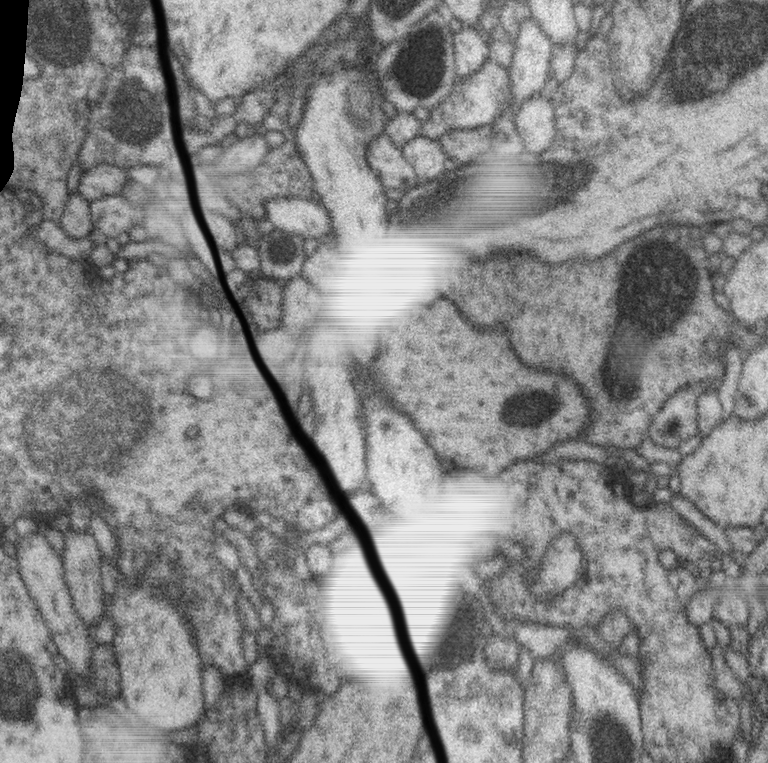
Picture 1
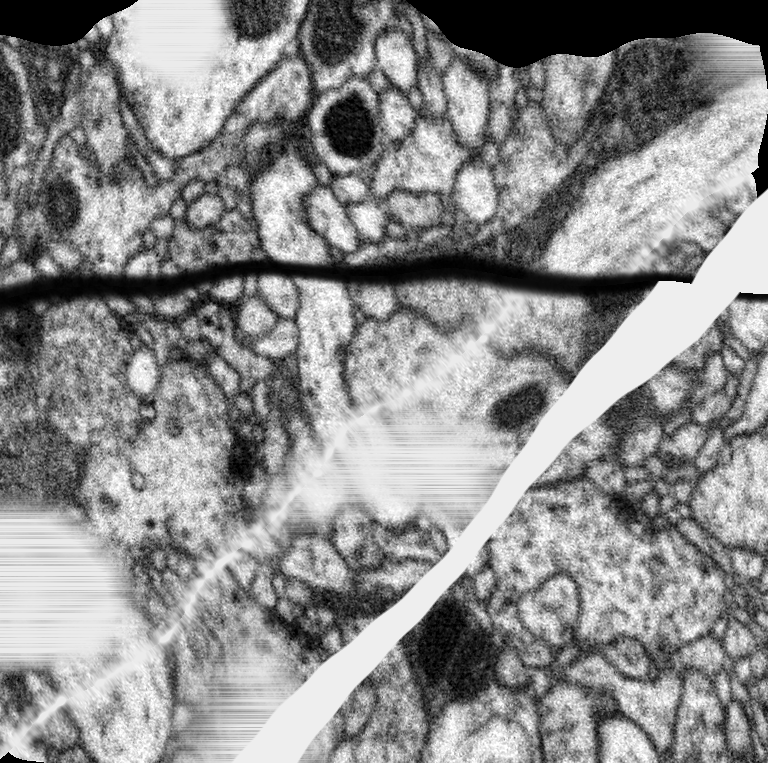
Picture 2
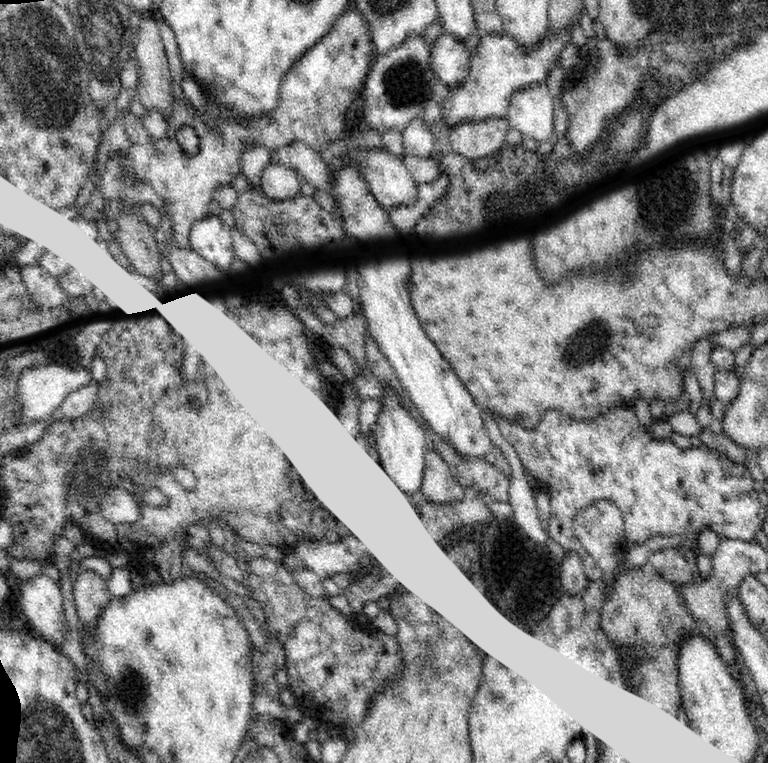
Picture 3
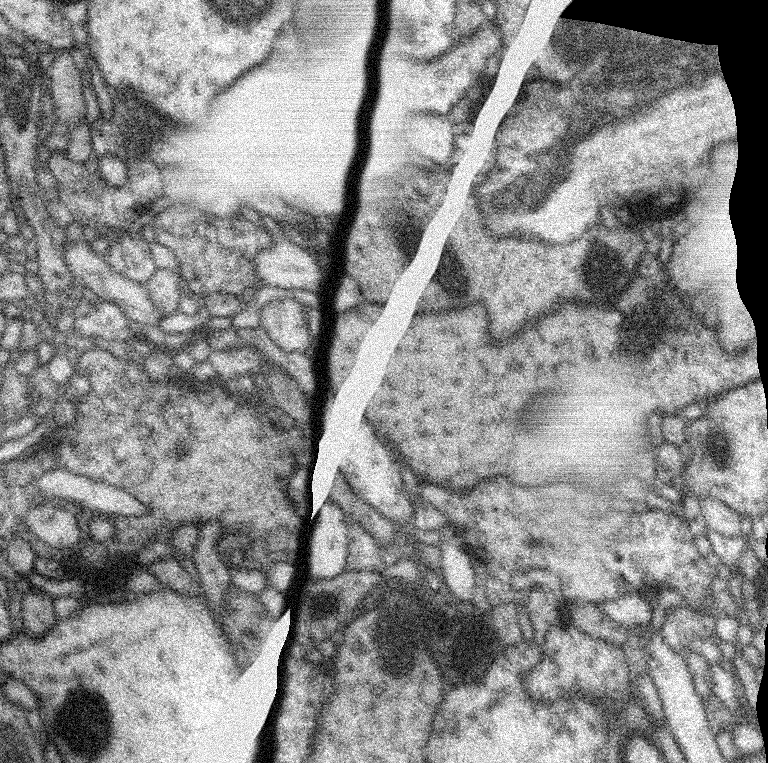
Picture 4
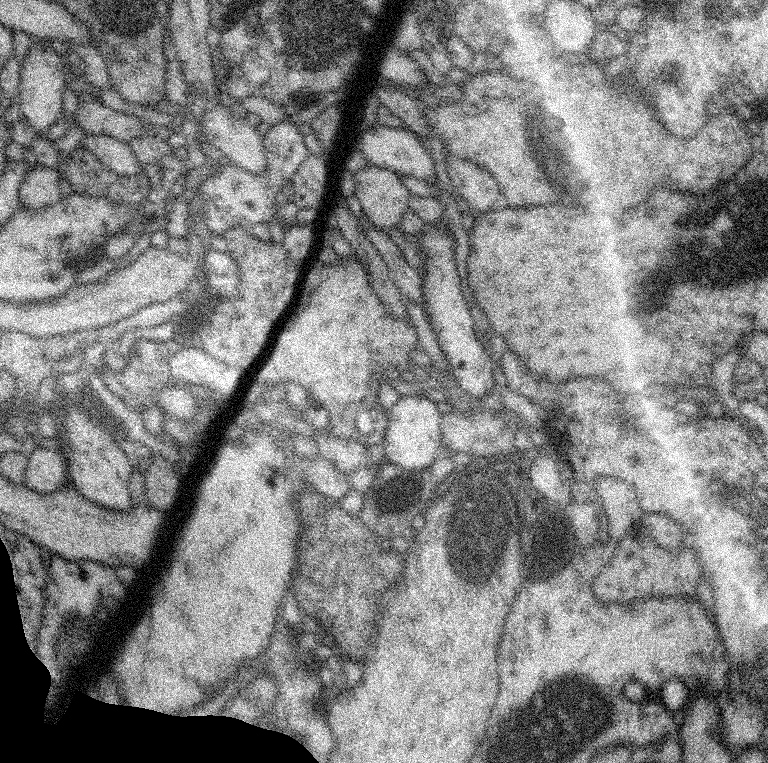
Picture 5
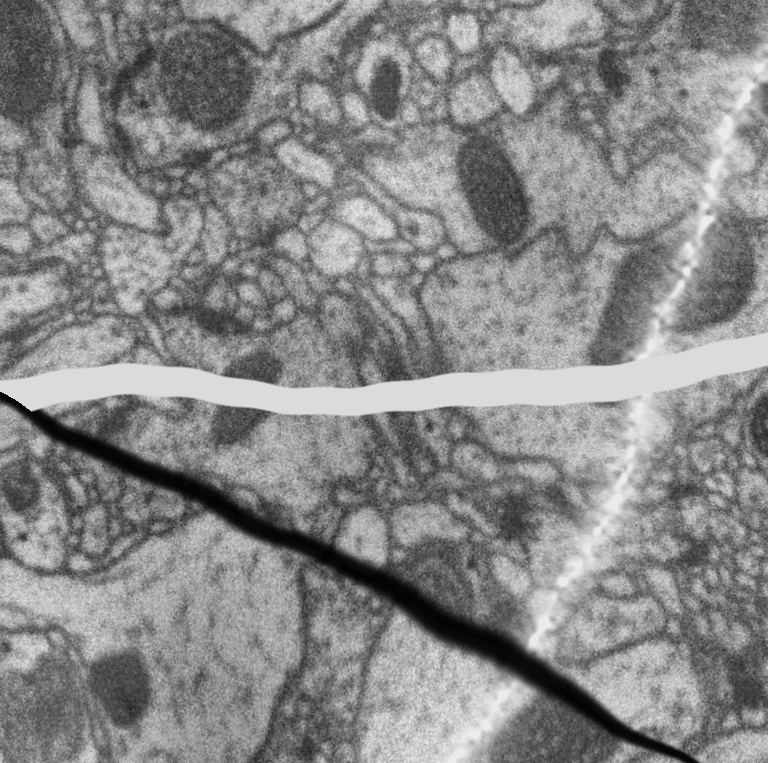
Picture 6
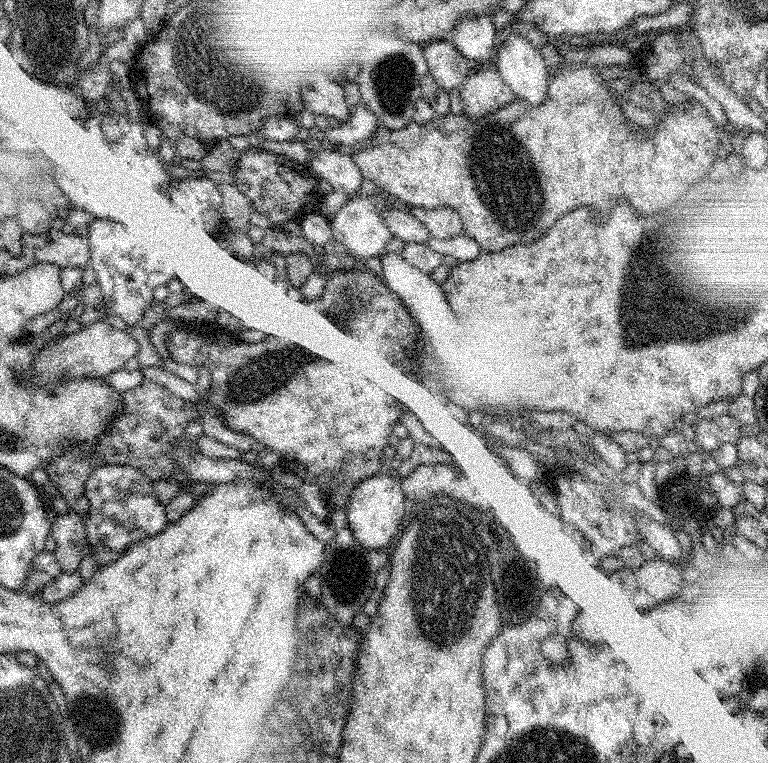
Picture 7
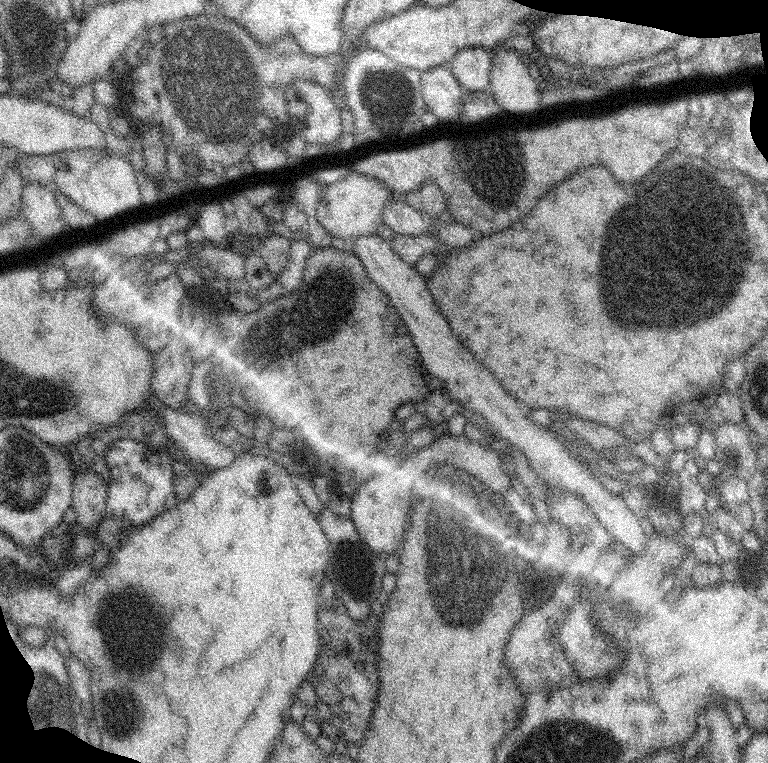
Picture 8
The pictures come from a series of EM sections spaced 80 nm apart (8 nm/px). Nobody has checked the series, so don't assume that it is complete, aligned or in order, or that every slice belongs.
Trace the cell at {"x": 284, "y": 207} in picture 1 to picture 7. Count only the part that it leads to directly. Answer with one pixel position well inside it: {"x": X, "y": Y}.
{"x": 403, "y": 225}

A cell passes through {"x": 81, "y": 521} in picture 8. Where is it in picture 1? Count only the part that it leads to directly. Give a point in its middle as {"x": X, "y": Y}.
{"x": 82, "y": 566}

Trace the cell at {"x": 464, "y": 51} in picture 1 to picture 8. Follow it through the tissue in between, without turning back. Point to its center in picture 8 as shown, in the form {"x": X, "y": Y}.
{"x": 444, "y": 96}

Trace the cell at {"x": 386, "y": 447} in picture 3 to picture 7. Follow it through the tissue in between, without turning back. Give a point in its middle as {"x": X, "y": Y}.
{"x": 378, "y": 508}

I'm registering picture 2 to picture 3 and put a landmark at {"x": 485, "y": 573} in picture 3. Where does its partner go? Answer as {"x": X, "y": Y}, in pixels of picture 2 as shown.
{"x": 426, "y": 646}

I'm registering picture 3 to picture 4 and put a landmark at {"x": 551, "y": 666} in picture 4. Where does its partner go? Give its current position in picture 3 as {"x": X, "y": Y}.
{"x": 616, "y": 598}

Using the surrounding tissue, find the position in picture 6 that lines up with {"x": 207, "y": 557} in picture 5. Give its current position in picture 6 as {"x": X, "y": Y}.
{"x": 204, "y": 640}

